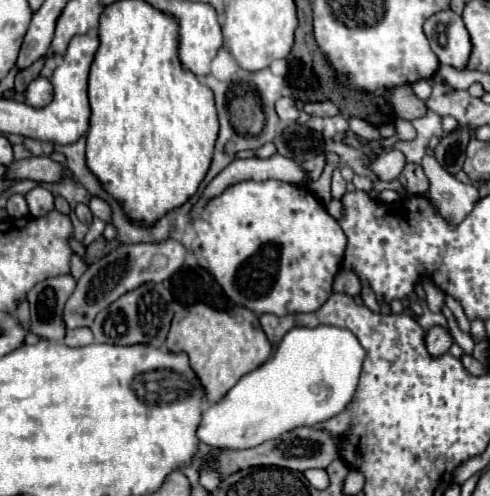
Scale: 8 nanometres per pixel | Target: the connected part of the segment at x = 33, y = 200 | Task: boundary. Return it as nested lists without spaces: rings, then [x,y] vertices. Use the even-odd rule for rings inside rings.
[[[41,185],[31,189],[25,195],[25,199],[27,199],[27,205],[29,205],[29,213],[33,217],[43,217],[53,209],[53,195],[51,195],[49,189],[45,189]]]

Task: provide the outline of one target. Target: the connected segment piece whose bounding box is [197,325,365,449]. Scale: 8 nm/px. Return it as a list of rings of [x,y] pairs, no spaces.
[[[293,327],[263,365],[243,375],[223,399],[207,405],[197,437],[219,449],[251,449],[289,429],[329,421],[353,399],[363,359],[365,349],[349,329]]]

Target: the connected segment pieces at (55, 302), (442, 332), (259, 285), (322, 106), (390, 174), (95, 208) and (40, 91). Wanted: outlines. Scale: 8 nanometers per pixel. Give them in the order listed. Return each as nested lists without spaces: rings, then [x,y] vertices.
[[[59,275],[37,283],[29,291],[27,301],[31,307],[31,333],[49,341],[63,341],[63,307],[73,289],[75,279],[71,275]]]
[[[433,327],[427,331],[427,337],[425,337],[425,343],[427,343],[427,351],[431,357],[441,357],[443,353],[449,351],[451,343],[453,343],[453,337],[449,335],[447,329],[443,327]]]
[[[241,181],[231,185],[203,207],[201,215],[193,219],[193,227],[197,235],[189,249],[197,263],[217,279],[225,295],[235,305],[243,305],[257,315],[317,311],[333,293],[331,285],[339,271],[347,243],[339,223],[325,211],[307,187],[283,181]]]
[[[323,101],[323,103],[305,103],[303,109],[305,109],[309,115],[319,115],[319,117],[339,115],[339,109],[337,109],[331,101]]]
[[[389,149],[377,157],[369,159],[371,171],[381,179],[381,181],[393,181],[405,167],[405,155],[397,149]]]
[[[93,197],[91,203],[89,203],[89,207],[91,207],[91,211],[93,211],[95,217],[103,219],[105,223],[111,223],[111,205],[107,201],[103,201],[99,197]]]
[[[37,77],[35,81],[29,83],[27,91],[25,91],[25,103],[31,107],[45,107],[49,105],[49,101],[53,99],[53,85],[49,79],[45,77]]]

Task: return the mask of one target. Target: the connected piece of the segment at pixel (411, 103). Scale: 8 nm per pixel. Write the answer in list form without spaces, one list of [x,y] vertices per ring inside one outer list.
[[[409,85],[395,87],[389,93],[391,93],[391,105],[393,105],[397,117],[413,121],[413,119],[419,119],[427,113],[427,105],[421,99],[415,101],[415,93]]]

